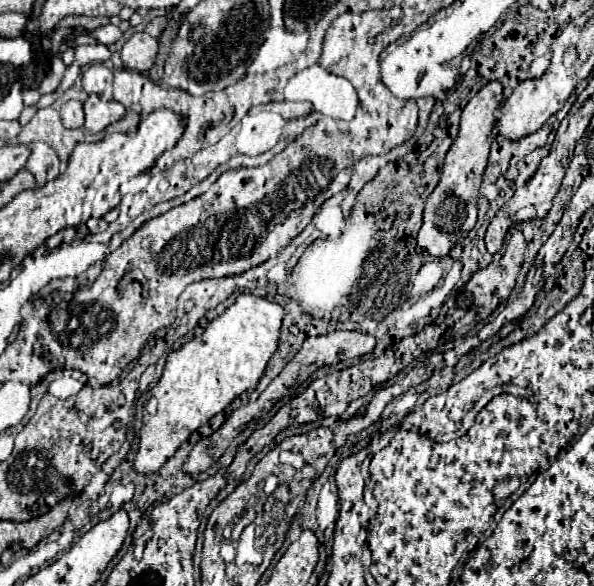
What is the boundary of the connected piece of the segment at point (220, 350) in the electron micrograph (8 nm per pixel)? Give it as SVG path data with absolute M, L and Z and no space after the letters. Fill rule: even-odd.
M240 294L200 336L194 336L182 348L168 354L164 374L148 392L144 406L140 448L134 460L136 472L158 472L194 430L226 410L236 396L258 386L268 360L278 348L282 318L284 308L280 304L252 294Z

